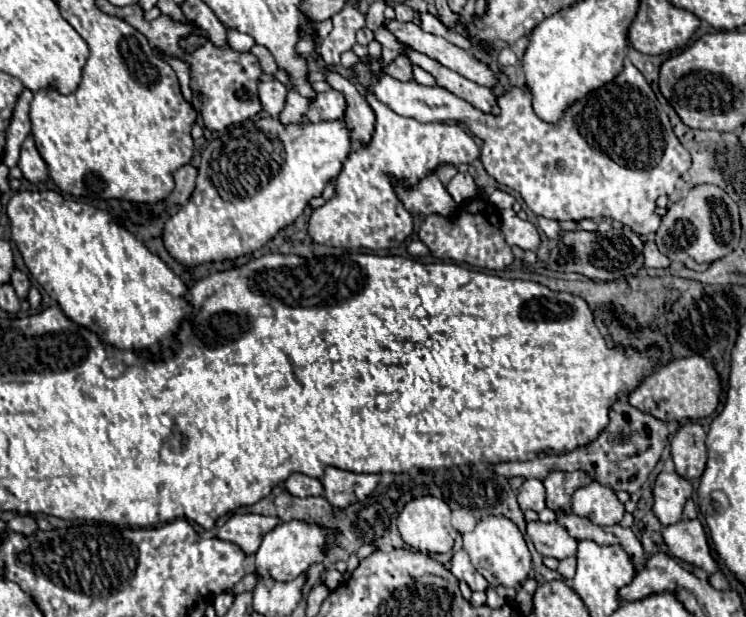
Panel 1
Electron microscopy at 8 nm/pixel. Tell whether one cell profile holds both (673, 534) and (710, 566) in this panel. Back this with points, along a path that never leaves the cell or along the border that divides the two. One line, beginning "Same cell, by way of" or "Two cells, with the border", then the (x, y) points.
Same cell, by way of (697, 556)

